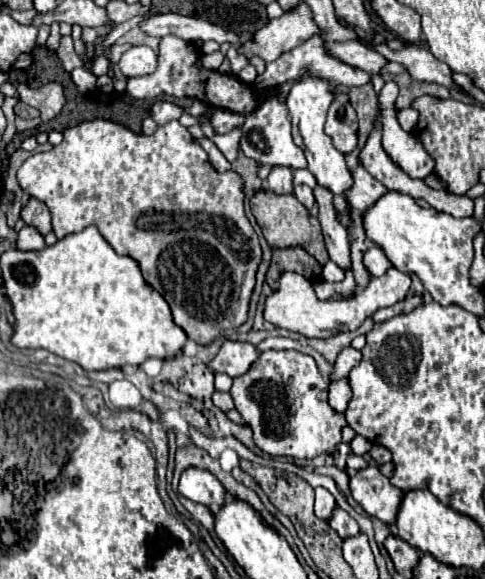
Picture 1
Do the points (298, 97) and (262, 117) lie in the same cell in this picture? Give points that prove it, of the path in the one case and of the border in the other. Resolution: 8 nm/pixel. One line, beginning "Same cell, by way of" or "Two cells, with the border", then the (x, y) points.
Two cells, with the border (284, 101), (286, 109), (289, 109), (293, 140), (305, 155), (306, 167)

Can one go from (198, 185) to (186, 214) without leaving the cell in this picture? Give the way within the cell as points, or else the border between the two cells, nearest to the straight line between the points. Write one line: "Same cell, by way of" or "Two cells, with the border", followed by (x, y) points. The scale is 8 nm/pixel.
Same cell, by way of (201, 202)

